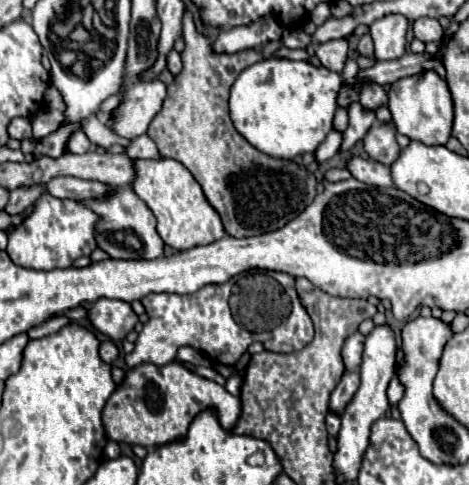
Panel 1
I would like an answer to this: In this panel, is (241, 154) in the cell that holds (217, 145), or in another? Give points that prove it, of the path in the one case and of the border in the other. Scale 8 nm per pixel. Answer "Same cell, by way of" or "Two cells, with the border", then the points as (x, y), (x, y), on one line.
Same cell, by way of (232, 153)

